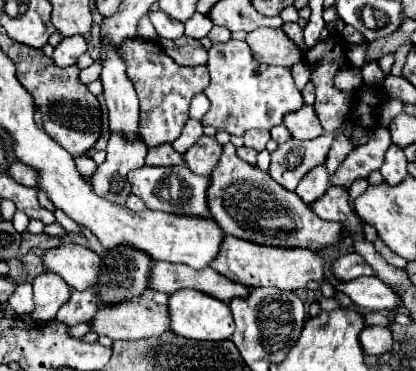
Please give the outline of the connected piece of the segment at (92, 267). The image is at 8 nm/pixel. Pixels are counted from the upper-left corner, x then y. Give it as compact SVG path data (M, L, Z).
M62 244L48 248L42 254L44 270L54 272L70 284L70 288L84 290L96 284L100 270L100 256L80 244Z

